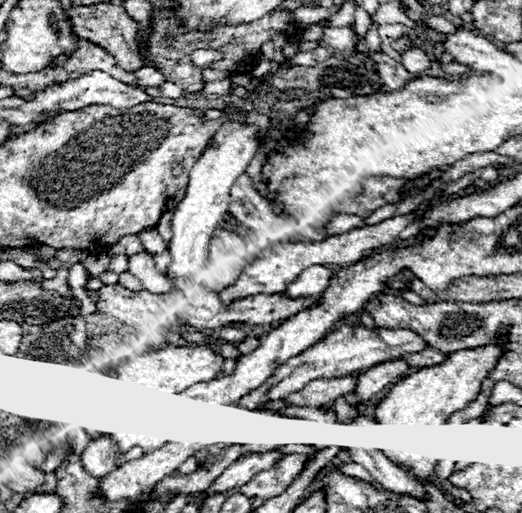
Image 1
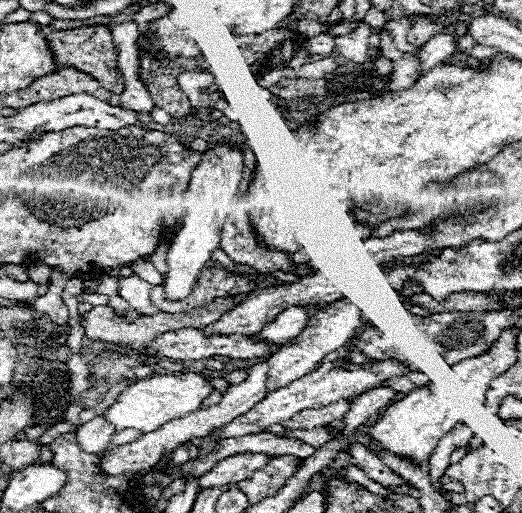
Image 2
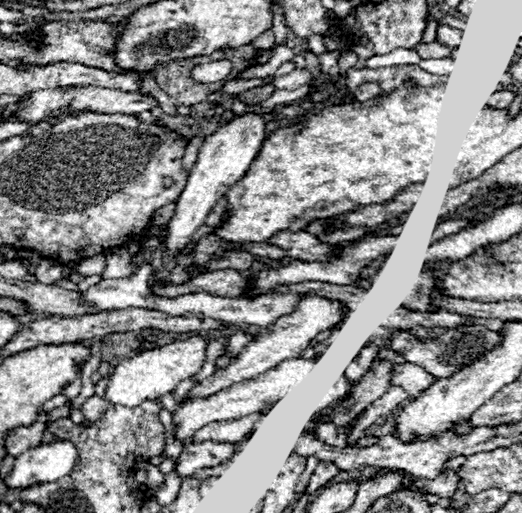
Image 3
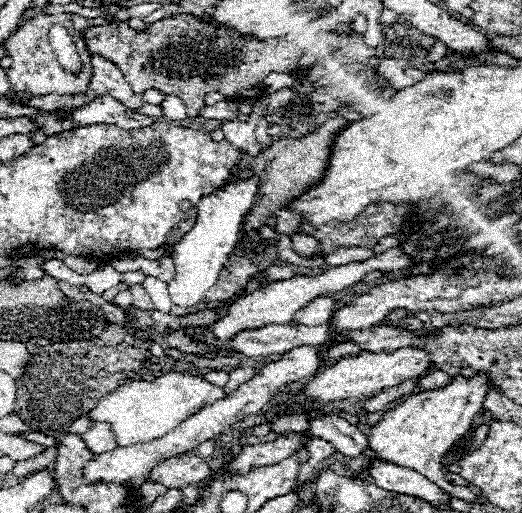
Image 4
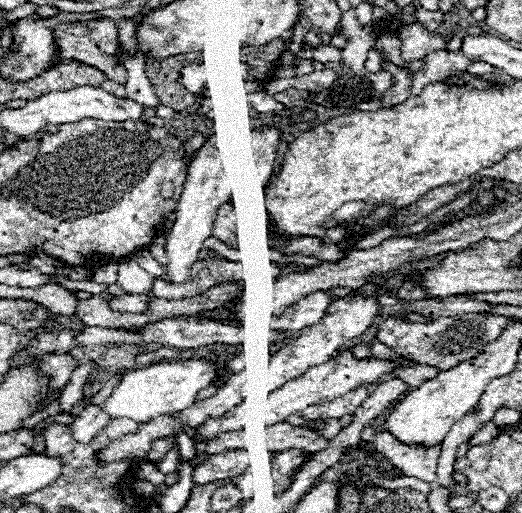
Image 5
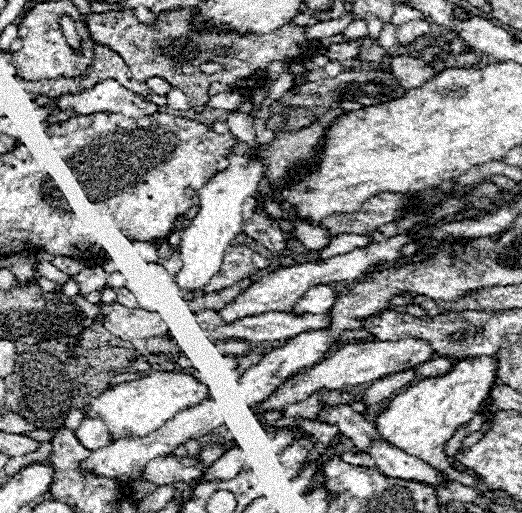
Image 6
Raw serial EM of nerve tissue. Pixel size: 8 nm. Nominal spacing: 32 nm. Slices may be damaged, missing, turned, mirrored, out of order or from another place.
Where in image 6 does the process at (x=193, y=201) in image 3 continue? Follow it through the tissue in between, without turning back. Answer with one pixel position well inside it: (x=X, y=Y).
(x=219, y=222)

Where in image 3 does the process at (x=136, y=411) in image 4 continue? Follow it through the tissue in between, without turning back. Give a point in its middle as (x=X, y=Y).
(x=156, y=372)

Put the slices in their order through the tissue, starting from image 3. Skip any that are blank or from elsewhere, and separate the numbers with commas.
3, 5, 2, 1, 6, 4

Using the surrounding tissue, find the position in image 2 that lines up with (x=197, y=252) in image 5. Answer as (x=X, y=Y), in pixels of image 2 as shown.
(x=201, y=262)

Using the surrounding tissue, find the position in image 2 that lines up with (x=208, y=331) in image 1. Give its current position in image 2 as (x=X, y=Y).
(x=191, y=362)

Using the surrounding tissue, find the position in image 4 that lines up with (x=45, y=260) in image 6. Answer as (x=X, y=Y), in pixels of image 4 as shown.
(x=57, y=261)

